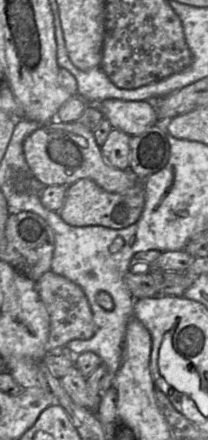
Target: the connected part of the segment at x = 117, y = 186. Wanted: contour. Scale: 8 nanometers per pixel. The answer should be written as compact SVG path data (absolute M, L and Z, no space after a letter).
M52 121L40 125L23 142L23 154L31 174L43 185L70 186L80 179L90 179L105 191L122 193L133 188L140 179L131 170L120 170L104 159L93 132L76 122Z

